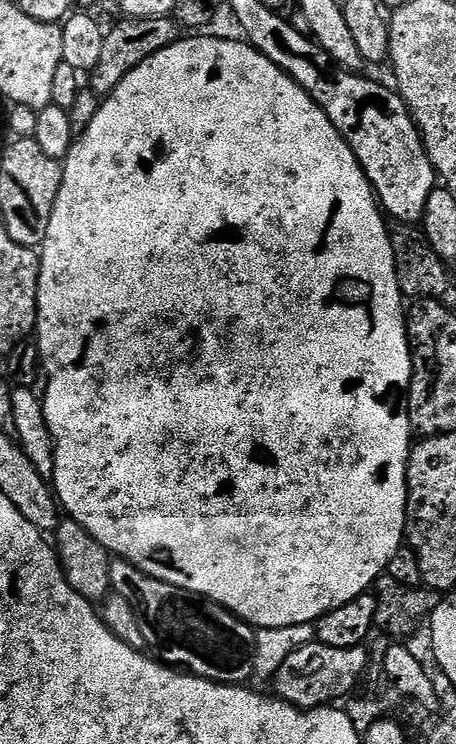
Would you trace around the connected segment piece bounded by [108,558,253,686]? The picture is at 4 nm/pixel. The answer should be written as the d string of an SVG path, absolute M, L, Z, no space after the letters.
M119 558L113 559L108 565L111 591L115 595L126 598L130 606L135 609L137 624L141 628L147 647L159 663L179 670L190 676L197 676L215 684L243 685L249 679L252 668L252 640L244 636L249 625L245 624L239 616L233 616L227 608L219 607L200 598L193 598L187 592L170 586L161 580L150 578L146 573L140 572L128 561Z

